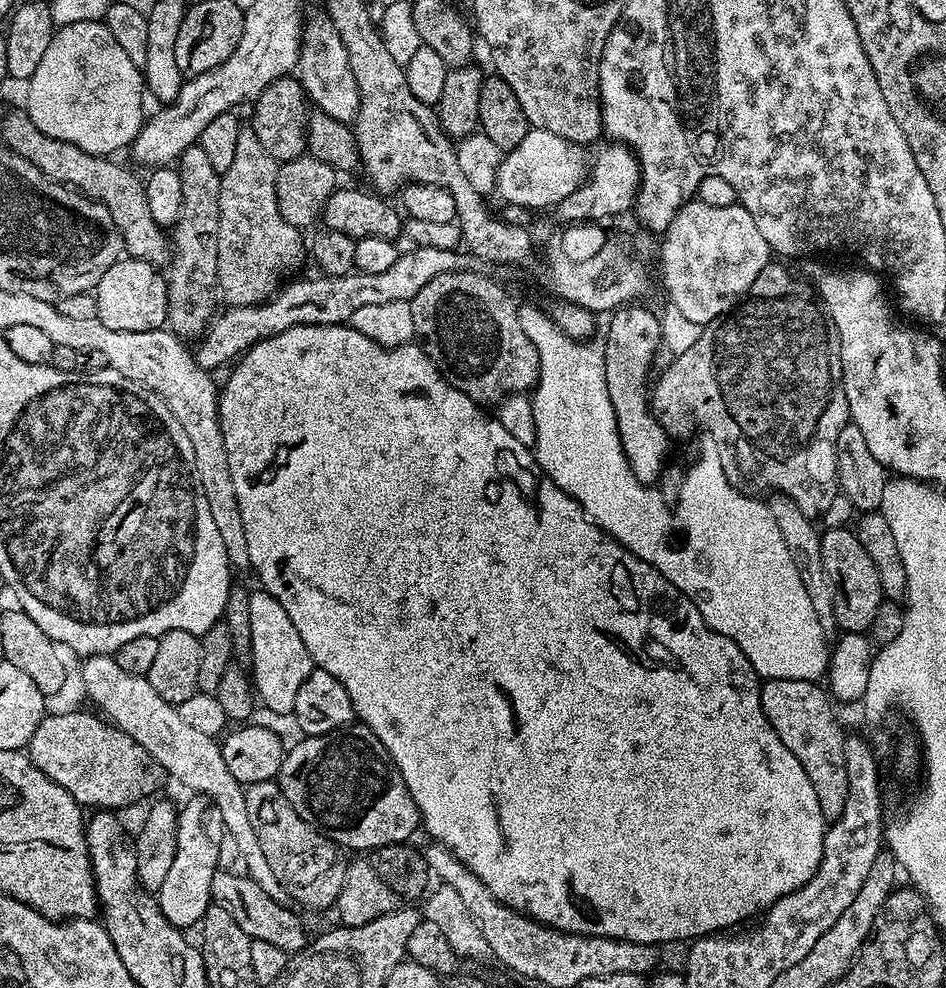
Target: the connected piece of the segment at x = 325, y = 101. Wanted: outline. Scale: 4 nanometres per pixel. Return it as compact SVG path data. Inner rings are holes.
M321 18L309 24L307 21L298 53L298 79L319 111L335 120L355 121L360 105L358 82L354 82L354 72L350 70L350 60L346 58L346 46L342 46L342 38L338 38L338 30L334 30L331 20Z

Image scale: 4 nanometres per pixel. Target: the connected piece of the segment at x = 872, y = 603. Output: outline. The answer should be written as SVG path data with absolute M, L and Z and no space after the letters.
M851 527L823 529L820 549L822 566L828 575L828 584L832 587L837 629L844 632L867 633L874 621L874 614L886 600L882 582L878 582L878 570L874 562L870 562L870 554L866 554L866 549L862 547L862 542L858 542Z

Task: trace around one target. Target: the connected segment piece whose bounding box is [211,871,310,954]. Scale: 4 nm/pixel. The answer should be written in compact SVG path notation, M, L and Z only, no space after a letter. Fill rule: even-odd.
M217 871L213 879L211 899L230 910L234 922L238 922L238 926L242 926L242 930L246 930L246 934L253 940L271 942L278 946L278 950L289 954L302 951L310 942L310 935L304 929L303 922L287 908L289 905L270 898L270 894L266 894L266 890L262 890L262 886L258 886L258 882L254 882L249 875L239 876Z

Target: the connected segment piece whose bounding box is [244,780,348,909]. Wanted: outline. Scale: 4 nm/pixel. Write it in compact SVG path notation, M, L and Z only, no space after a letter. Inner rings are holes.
M276 780L247 785L244 801L250 826L254 826L262 854L266 854L266 866L270 866L274 878L278 878L285 897L289 901L297 900L304 908L331 909L348 877L345 853L301 818L298 810L286 802L286 794L282 794Z

